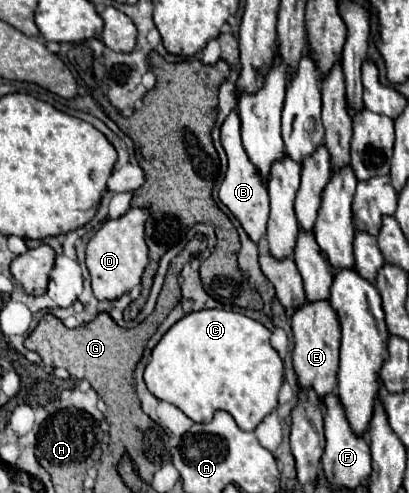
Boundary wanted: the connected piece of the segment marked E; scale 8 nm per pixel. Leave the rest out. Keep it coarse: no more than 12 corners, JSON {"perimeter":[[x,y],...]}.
{"perimeter":[[329,300],[291,316],[299,386],[337,390],[341,326]]}

